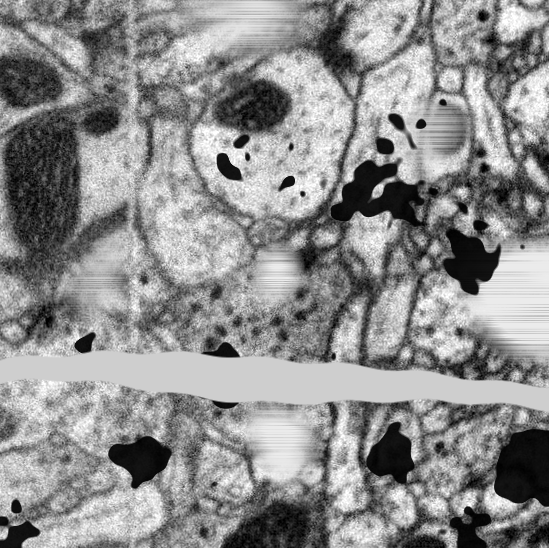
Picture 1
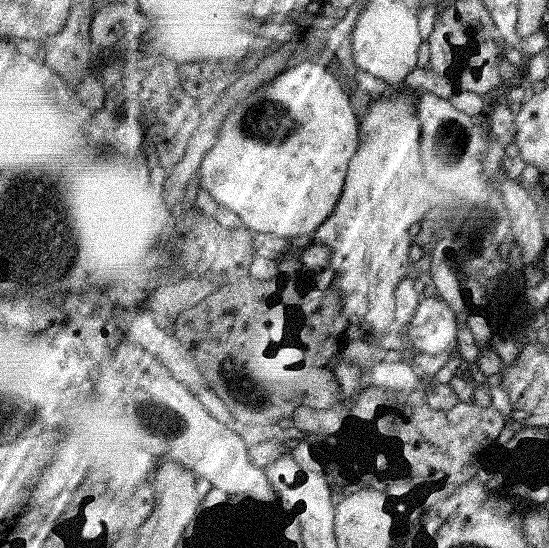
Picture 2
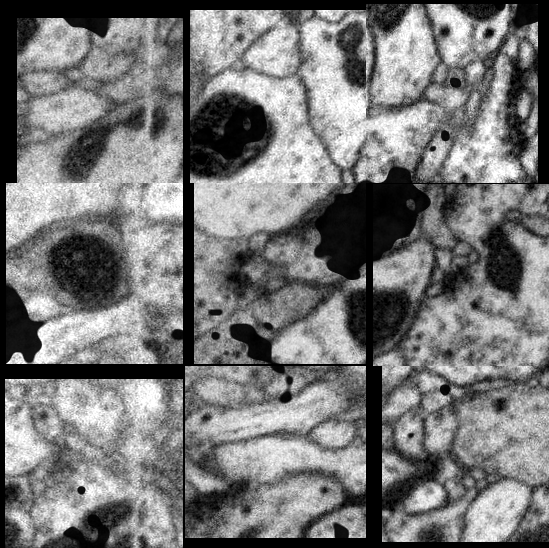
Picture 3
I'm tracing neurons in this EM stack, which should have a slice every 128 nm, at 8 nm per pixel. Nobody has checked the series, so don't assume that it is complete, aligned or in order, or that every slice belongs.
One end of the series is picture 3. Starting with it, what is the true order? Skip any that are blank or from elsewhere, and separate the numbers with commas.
3, 1, 2

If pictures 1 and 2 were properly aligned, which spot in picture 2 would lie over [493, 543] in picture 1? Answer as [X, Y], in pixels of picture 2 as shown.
[492, 524]

